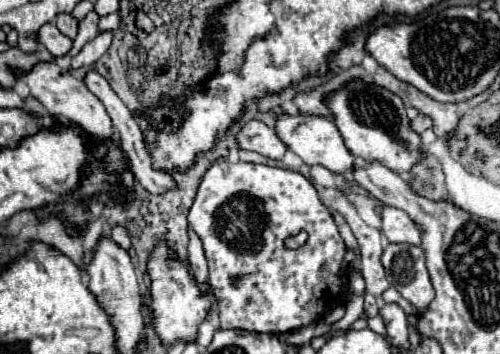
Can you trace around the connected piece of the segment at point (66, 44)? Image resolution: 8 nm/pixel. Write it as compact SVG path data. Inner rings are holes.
M48 22L44 24L40 30L38 30L38 42L44 44L48 48L48 52L52 56L64 56L70 48L72 48L72 40L68 36L64 36L54 22Z

